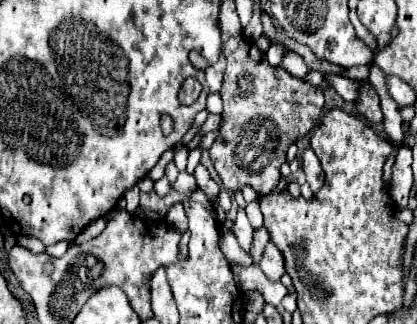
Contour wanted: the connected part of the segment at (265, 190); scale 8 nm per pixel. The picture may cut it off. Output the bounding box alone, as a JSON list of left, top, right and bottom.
[210,36,324,194]

